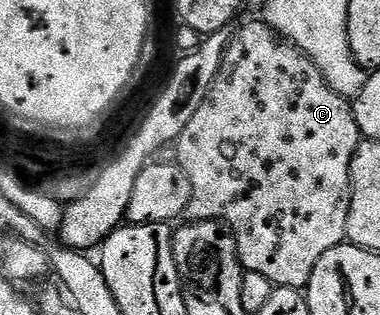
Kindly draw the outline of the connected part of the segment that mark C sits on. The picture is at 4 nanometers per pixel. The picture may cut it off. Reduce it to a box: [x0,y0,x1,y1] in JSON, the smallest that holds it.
[176,22,360,289]

